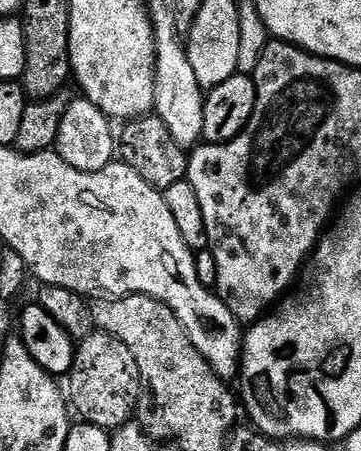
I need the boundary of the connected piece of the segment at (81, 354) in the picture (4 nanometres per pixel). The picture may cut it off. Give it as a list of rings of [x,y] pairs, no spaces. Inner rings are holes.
[[[95,330],[92,333],[83,341],[80,339],[75,349],[75,361],[69,373],[69,404],[76,413],[79,411],[83,415],[80,417],[86,423],[96,424],[106,430],[122,428],[134,417],[131,416],[134,412],[136,415],[141,404],[139,367],[133,354],[129,354],[129,346],[125,346],[125,342],[107,332]]]

